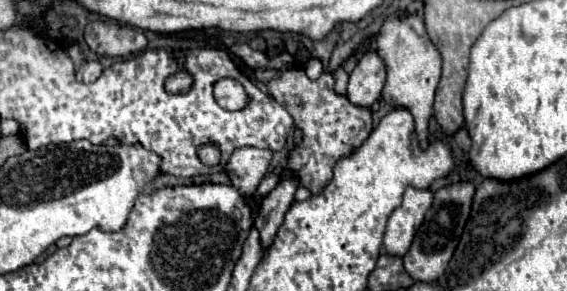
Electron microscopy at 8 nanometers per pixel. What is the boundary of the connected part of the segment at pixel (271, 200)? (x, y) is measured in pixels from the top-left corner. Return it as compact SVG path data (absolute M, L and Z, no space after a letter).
M282 179L272 193L262 201L260 207L260 215L254 221L254 227L260 231L260 241L262 241L262 253L268 251L268 247L272 245L272 239L276 237L284 215L288 211L288 207L294 201L294 193L298 189L298 183L294 179Z

